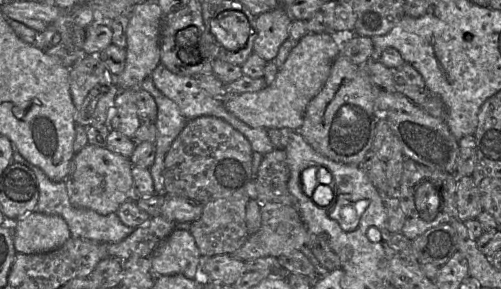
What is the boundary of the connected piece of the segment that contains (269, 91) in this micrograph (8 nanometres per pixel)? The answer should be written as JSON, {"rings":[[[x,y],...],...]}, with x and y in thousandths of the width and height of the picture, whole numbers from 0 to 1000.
{"rings":[[[661,111],[613,114],[579,176],[545,287],[515,318],[459,325],[441,346],[459,391],[499,439],[593,453],[605,429],[617,353],[647,298],[677,187],[677,156]]]}

